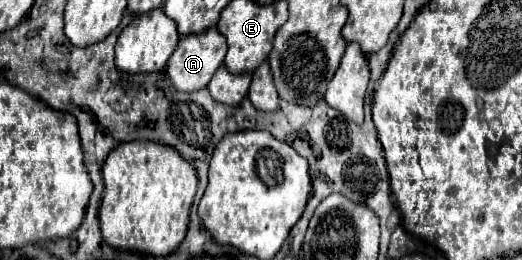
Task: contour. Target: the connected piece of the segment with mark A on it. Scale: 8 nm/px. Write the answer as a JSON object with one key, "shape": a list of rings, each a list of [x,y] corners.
{"shape":[[[210,28],[208,32],[202,32],[202,34],[182,36],[180,48],[176,48],[176,52],[172,54],[172,60],[168,62],[168,68],[166,68],[166,74],[170,76],[172,86],[180,92],[194,92],[194,90],[206,88],[210,78],[214,76],[214,72],[224,64],[226,48],[228,48],[226,38],[216,28]]]}

